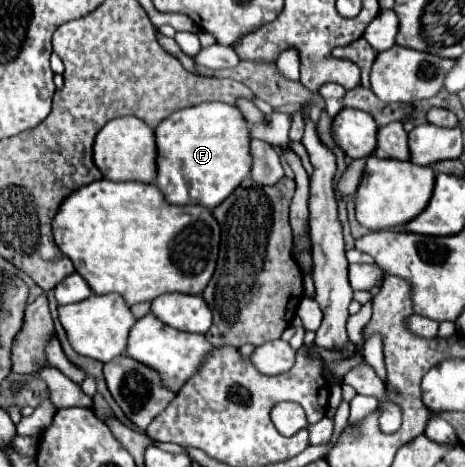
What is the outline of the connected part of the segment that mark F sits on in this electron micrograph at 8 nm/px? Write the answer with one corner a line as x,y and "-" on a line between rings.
201,103
181,109
155,129
157,175
155,185
171,205
203,205
215,209
251,171
249,129
237,107
225,103

